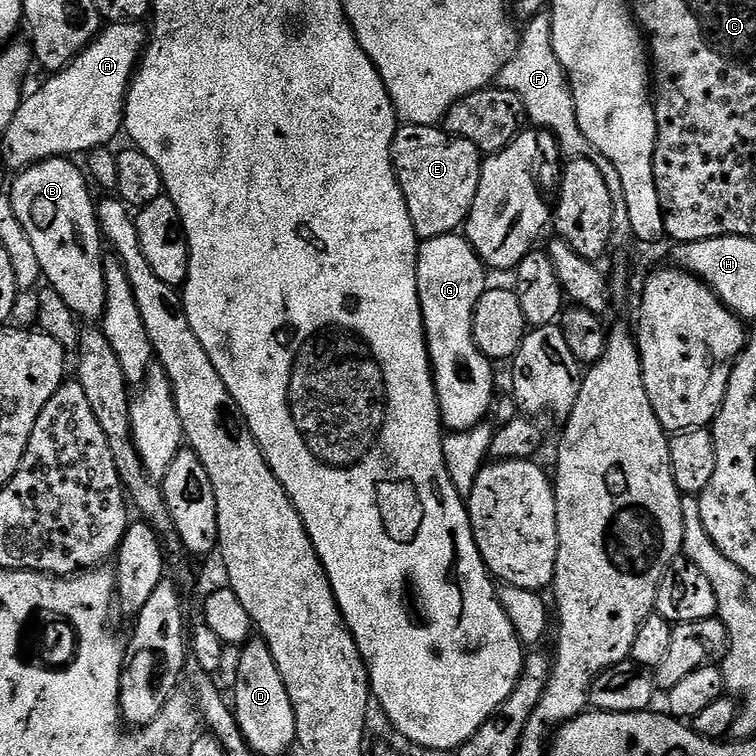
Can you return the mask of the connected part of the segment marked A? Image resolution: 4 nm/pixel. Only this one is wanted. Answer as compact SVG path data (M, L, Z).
M140 22L109 23L71 64L66 65L61 72L49 75L49 80L33 96L32 93L25 95L20 102L18 114L14 114L14 122L10 122L2 137L2 144L8 147L4 152L4 160L10 167L23 170L31 168L33 164L41 164L43 160L76 158L79 152L89 154L111 145L111 140L116 135L121 135L124 126L124 101L150 39L144 26Z

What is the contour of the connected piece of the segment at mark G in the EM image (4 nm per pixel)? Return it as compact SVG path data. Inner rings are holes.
M453 234L451 236L430 238L419 245L416 254L416 281L418 282L418 294L420 295L420 309L424 319L424 337L428 340L428 357L432 360L432 378L436 382L436 397L440 403L440 419L445 429L454 432L465 432L467 428L473 428L476 424L481 423L487 417L484 415L492 408L492 395L496 392L496 376L492 373L492 368L494 368L493 361L487 360L482 354L482 350L478 350L478 346L474 342L474 326L472 325L474 310L486 290L484 272L486 273L486 265L480 261L480 255L472 249L470 242L463 235Z

